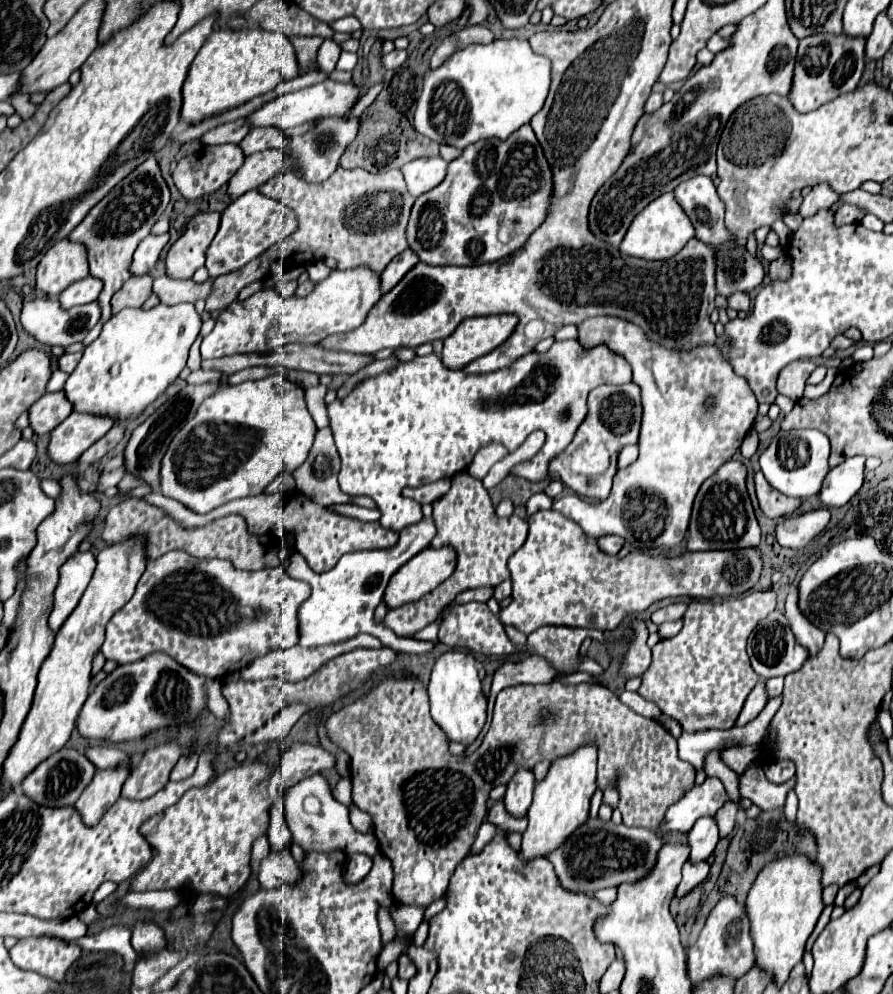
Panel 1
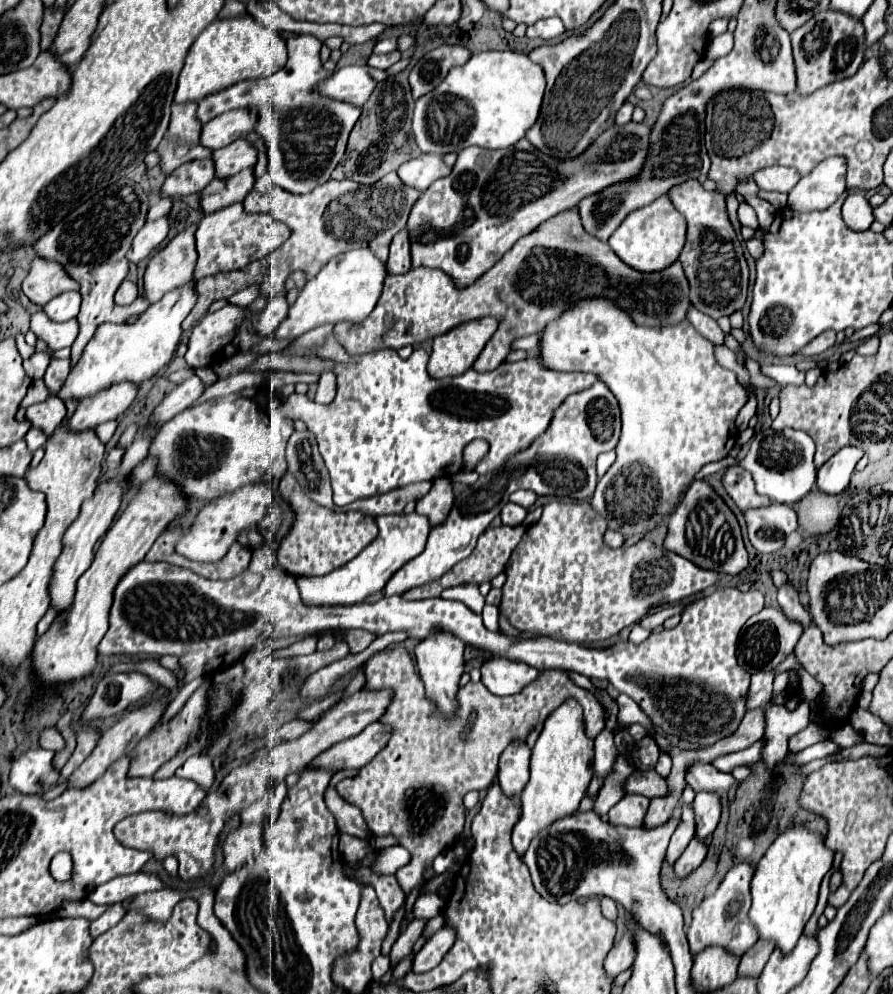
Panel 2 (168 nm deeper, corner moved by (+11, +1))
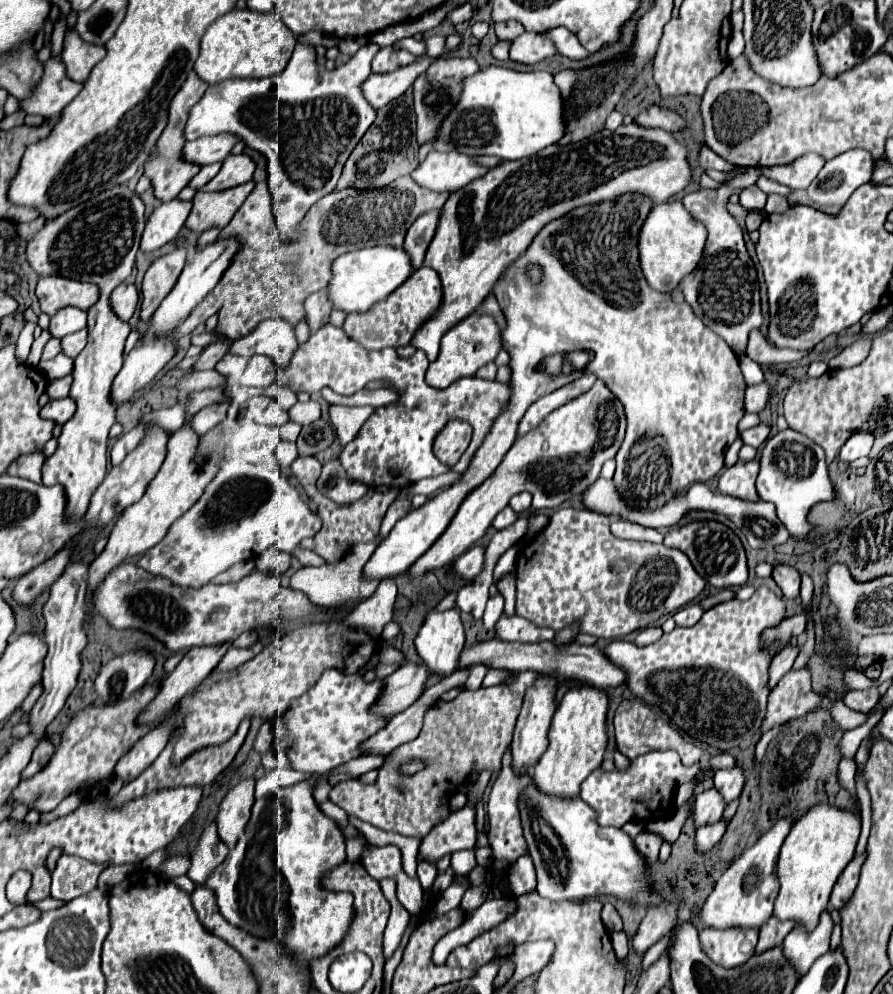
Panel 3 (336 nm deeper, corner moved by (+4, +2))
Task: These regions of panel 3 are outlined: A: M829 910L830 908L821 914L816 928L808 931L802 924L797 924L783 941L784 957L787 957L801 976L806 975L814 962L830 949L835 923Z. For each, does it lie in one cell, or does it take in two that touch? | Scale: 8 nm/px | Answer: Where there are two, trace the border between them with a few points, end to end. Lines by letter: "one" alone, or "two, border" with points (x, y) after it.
A: one

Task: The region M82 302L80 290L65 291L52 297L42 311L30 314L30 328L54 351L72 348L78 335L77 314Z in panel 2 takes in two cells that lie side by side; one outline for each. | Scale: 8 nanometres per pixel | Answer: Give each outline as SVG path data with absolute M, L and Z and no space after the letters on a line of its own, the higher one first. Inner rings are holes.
M80 290L65 291L56 297L52 297L42 310L51 321L61 323L69 319L77 318L82 302Z
M42 311L30 314L30 328L37 339L42 339L54 351L65 347L72 348L78 335L78 322L76 318L56 323L51 321Z

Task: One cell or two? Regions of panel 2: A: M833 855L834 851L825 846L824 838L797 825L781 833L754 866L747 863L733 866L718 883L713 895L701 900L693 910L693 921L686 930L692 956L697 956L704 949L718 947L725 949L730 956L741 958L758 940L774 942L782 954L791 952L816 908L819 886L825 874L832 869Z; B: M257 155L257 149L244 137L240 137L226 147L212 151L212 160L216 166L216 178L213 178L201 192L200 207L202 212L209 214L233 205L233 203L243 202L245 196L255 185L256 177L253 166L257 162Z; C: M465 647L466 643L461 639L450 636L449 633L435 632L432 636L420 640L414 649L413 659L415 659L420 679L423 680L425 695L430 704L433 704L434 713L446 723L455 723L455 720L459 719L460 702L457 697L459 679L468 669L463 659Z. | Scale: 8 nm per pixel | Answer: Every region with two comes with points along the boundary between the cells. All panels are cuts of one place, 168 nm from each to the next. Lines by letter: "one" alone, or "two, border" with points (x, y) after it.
A: two, border (754, 866), (749, 882), (749, 895), (751, 898), (747, 916), (756, 931), (758, 939)
B: two, border (252, 166), (242, 168), (234, 175), (216, 178)
C: one

